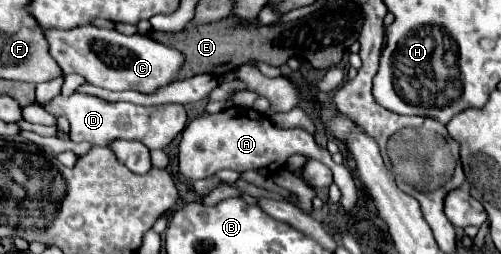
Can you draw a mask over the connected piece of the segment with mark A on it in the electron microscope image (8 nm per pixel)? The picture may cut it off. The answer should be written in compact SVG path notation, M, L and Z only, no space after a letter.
M231 106L227 110L221 110L219 114L205 114L191 120L185 130L183 138L179 142L179 168L181 174L189 180L207 178L219 170L263 170L265 174L275 174L285 160L291 154L303 154L311 156L323 164L327 164L333 170L333 180L341 190L341 206L345 210L353 210L359 202L359 188L353 178L353 172L347 164L335 164L331 160L331 154L327 148L321 148L313 134L309 134L303 128L277 128L265 114L255 112L253 108L241 108Z

